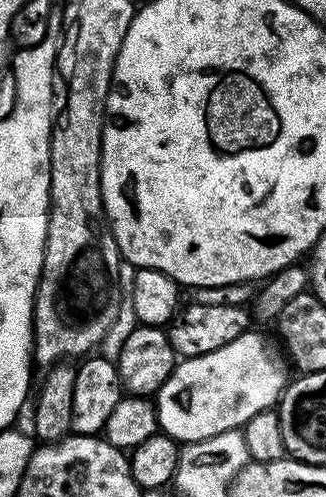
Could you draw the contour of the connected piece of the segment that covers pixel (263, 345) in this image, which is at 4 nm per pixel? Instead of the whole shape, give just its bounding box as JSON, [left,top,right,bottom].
[156,332,288,444]

